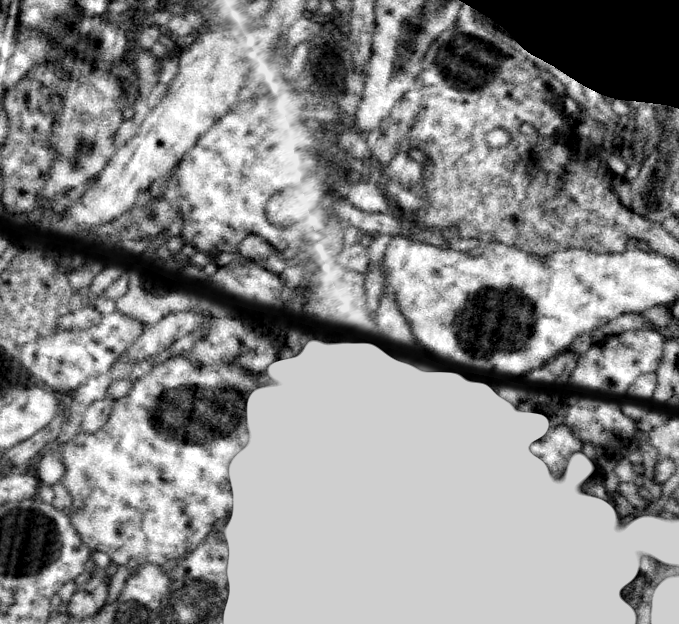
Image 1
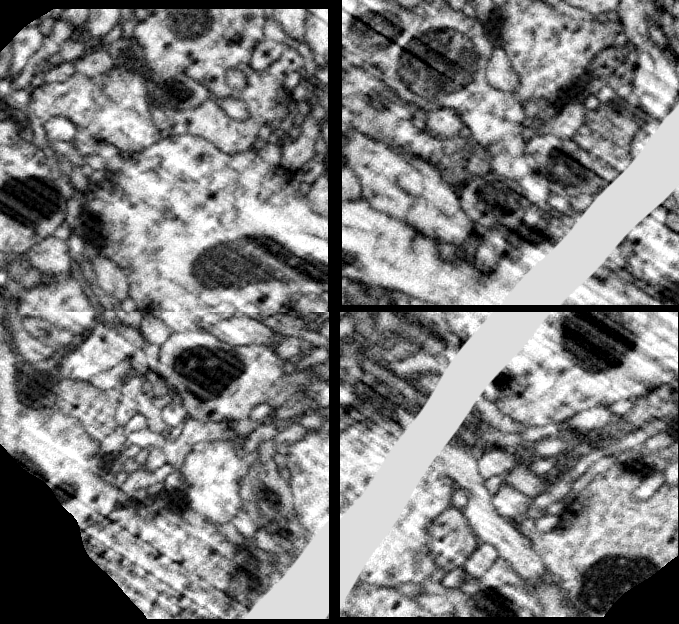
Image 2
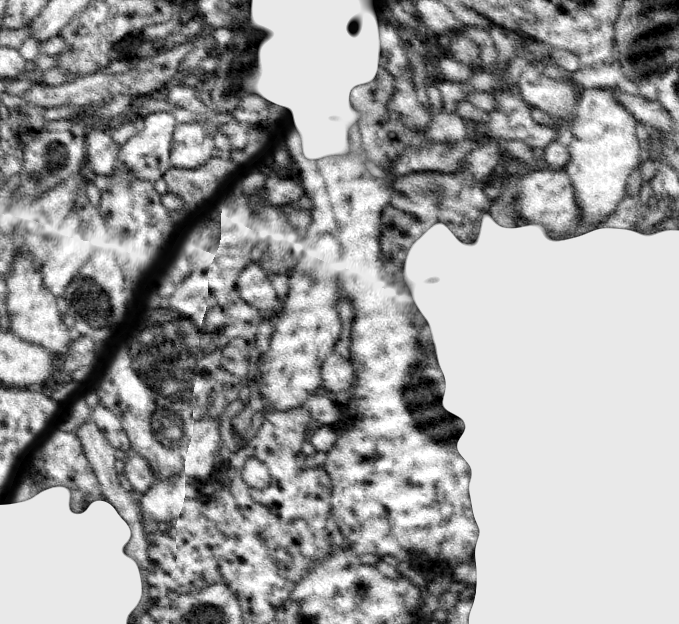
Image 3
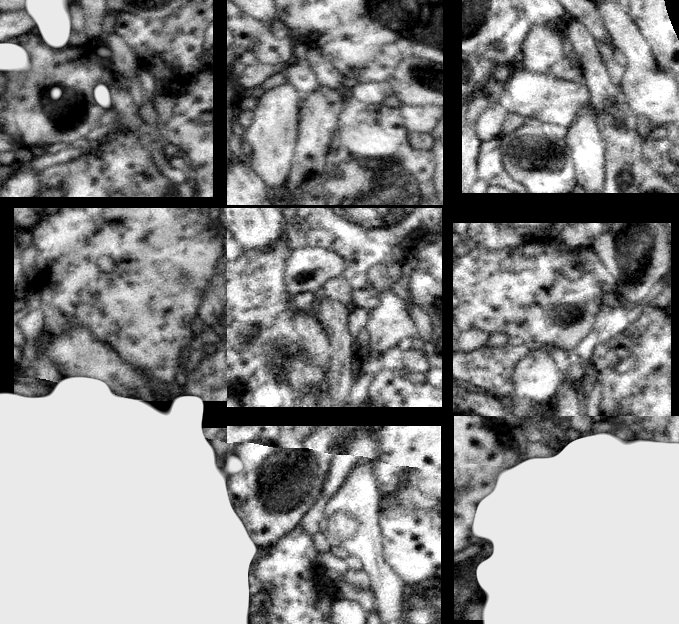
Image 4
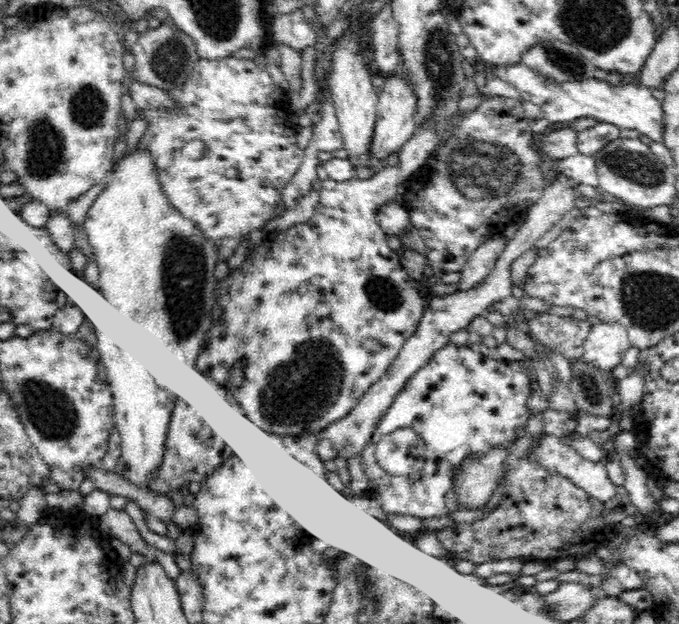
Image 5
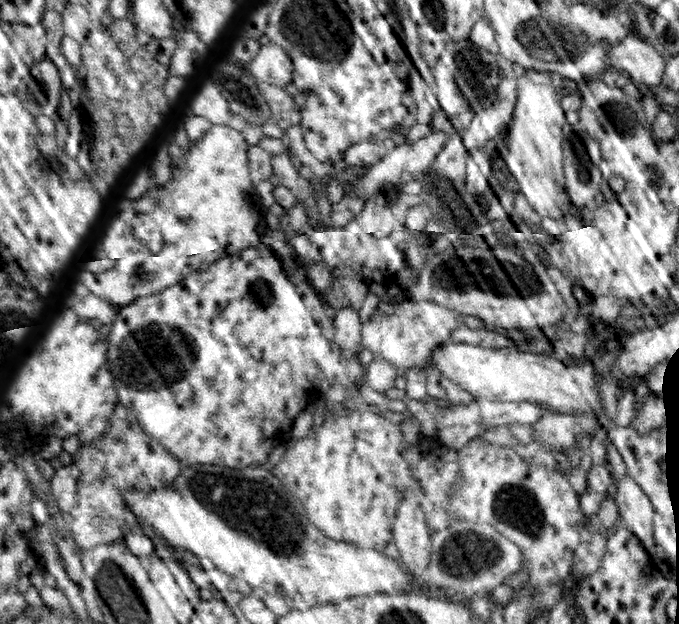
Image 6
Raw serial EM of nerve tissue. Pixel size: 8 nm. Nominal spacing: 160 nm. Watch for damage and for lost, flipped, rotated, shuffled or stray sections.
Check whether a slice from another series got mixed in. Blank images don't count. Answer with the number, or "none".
none

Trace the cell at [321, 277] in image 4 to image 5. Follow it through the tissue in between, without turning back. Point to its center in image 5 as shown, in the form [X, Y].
[394, 219]

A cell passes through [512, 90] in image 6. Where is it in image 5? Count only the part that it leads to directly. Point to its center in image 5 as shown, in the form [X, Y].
[590, 141]

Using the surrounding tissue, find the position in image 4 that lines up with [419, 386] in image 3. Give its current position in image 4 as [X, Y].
[193, 290]

